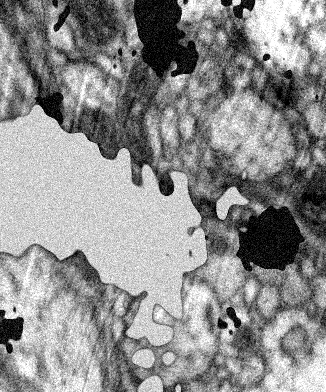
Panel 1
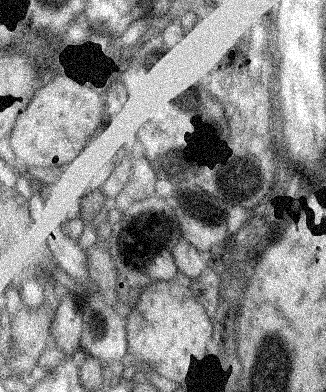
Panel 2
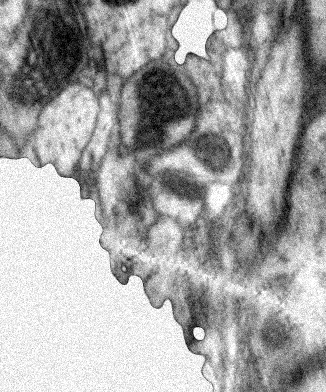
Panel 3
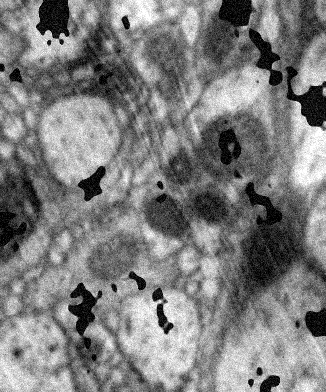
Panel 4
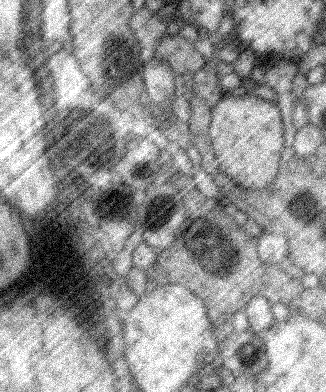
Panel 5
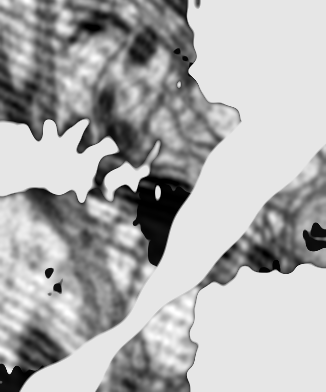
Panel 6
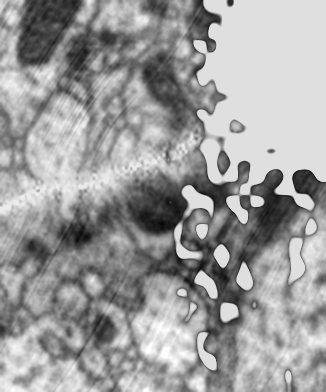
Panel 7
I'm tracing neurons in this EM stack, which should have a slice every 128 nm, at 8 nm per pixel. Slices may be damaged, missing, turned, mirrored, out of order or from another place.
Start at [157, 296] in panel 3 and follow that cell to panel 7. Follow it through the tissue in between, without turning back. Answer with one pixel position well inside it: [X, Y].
[169, 319]

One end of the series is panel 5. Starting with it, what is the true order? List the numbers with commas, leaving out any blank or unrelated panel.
5, 4, 1, 7, 6, 2, 3

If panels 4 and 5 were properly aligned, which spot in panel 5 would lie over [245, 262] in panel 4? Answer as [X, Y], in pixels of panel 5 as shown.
[83, 258]

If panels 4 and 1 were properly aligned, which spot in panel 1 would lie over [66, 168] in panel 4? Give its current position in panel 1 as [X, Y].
[261, 173]

